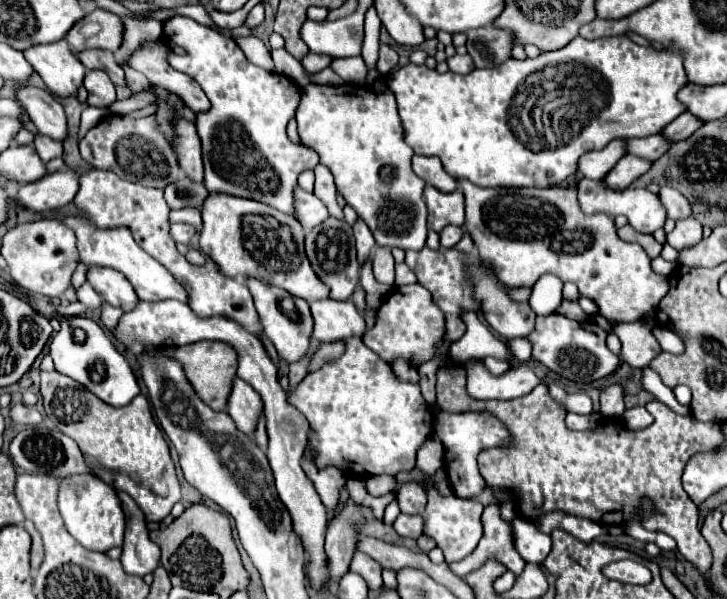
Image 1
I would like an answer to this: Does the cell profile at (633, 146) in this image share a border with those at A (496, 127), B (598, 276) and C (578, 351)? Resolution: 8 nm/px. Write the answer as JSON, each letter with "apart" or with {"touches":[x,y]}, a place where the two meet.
{"A":{"touches":[643,137]},"B":"apart","C":"apart"}

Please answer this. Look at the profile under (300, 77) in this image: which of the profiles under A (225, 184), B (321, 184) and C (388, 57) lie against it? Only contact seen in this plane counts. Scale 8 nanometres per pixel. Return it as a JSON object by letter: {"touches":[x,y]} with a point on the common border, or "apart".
{"A":{"touches":[288,78]},"B":"apart","C":"apart"}

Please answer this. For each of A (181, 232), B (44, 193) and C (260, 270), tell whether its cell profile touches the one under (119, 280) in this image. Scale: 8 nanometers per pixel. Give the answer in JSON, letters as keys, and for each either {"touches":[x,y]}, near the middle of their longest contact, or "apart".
{"A":"apart","B":"apart","C":"apart"}

